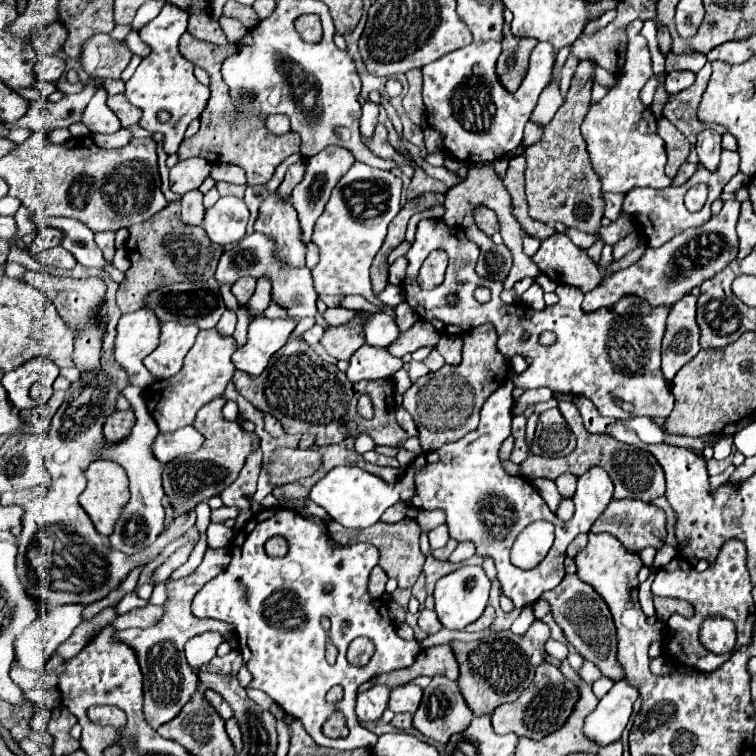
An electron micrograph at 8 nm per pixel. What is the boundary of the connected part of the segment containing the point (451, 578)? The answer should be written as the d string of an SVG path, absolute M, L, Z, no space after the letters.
M460 566L452 574L440 578L434 588L434 600L436 600L434 610L440 622L450 630L464 630L468 624L476 622L488 604L490 586L492 584L480 566Z

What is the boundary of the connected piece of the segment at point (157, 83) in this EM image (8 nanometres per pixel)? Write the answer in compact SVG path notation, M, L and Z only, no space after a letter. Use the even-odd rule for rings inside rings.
M166 4L162 12L148 22L144 28L140 28L140 38L150 46L150 54L142 60L142 64L136 68L134 76L126 82L126 96L128 100L142 108L142 120L140 126L144 130L152 132L162 132L166 136L164 140L164 150L166 154L174 154L184 138L184 132L188 124L204 112L204 106L210 98L210 88L202 86L198 78L194 76L194 64L188 62L180 52L178 52L178 40L186 32L190 14L174 4ZM160 110L168 110L172 114L170 122L160 124L156 114Z

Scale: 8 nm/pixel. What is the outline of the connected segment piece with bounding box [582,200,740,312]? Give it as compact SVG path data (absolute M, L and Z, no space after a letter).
M736 200L724 202L720 214L712 216L710 222L706 222L704 226L688 228L660 248L648 246L644 256L636 264L618 270L608 278L602 278L600 286L584 294L584 302L582 302L584 310L592 312L604 306L612 306L624 294L636 294L640 298L646 298L652 306L674 306L686 292L690 292L694 286L700 286L700 282L724 270L736 258L738 214L740 214L740 202Z

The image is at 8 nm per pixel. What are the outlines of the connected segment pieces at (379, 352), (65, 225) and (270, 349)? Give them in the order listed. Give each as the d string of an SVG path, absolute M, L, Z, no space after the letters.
M364 344L352 354L350 368L346 370L346 374L352 382L360 382L390 378L396 370L400 370L400 358L394 358L386 348L374 348Z
M32 214L32 218L42 226L42 228L58 228L64 232L62 246L76 256L76 260L84 266L104 270L108 278L112 278L116 284L124 282L124 272L114 268L114 264L106 262L102 256L102 250L94 242L94 232L88 230L80 220L76 218L48 218L46 214Z
M266 316L254 318L248 326L246 344L232 356L234 366L252 376L260 374L266 368L270 356L286 344L294 326L296 320L270 320Z

